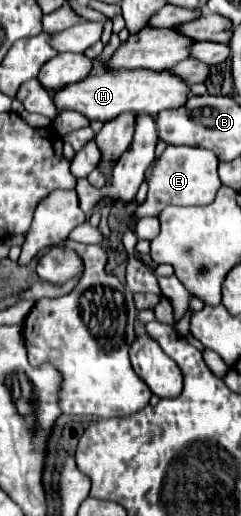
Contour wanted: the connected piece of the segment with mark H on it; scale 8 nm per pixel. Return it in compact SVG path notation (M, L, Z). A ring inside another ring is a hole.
M116 69L114 73L104 75L90 75L74 85L62 87L54 95L54 105L58 111L78 111L86 115L90 121L98 119L102 123L116 119L120 113L148 113L158 115L166 109L178 109L186 105L190 87L170 69L166 71L152 71L152 69Z

